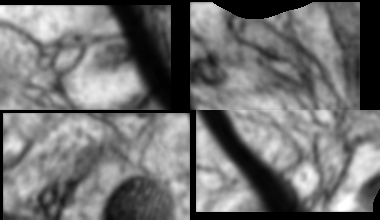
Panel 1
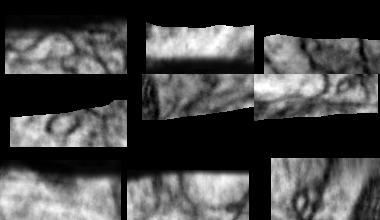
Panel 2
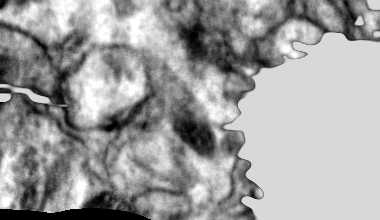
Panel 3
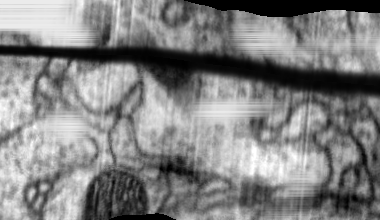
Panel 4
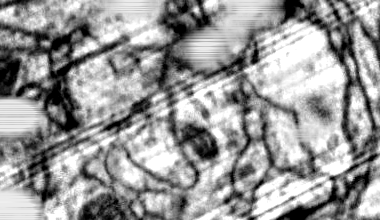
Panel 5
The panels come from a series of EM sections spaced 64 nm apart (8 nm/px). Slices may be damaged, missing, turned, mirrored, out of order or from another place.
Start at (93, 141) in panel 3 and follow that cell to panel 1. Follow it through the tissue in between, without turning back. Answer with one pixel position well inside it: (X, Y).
(131, 125)

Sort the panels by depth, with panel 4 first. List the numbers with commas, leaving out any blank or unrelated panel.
4, 2, 1, 3, 5

